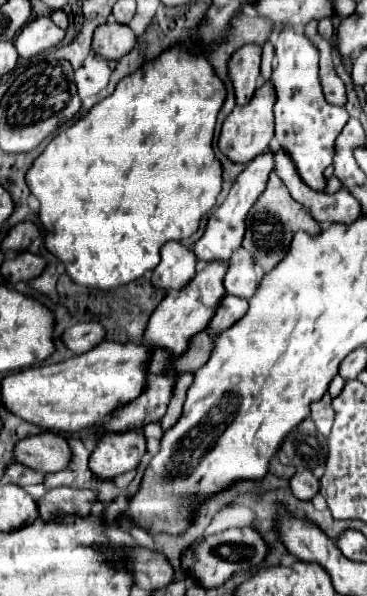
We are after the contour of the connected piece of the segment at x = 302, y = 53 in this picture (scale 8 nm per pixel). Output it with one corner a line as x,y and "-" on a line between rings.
285,25
275,39
275,65
271,77
277,89
275,103
275,141
291,155
299,177
313,189
323,191
323,171
333,163
333,145
349,115
343,107
329,105
319,81
319,51
315,45

